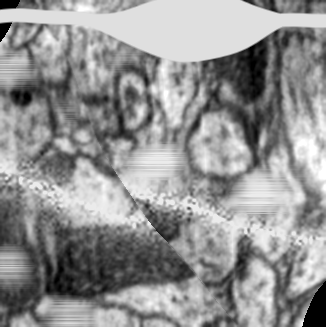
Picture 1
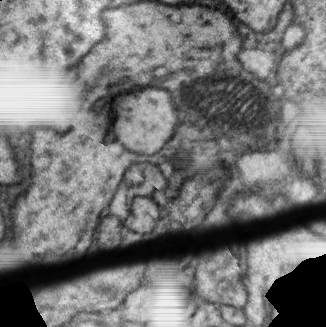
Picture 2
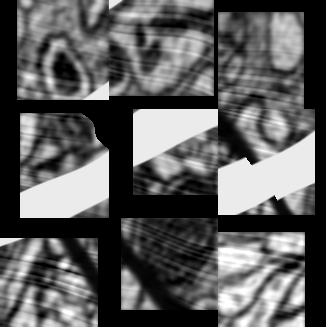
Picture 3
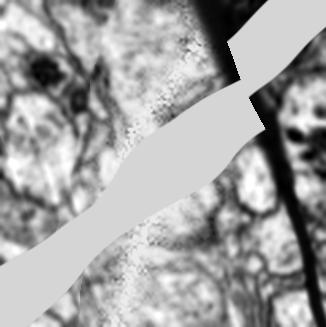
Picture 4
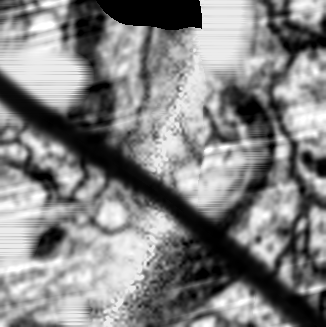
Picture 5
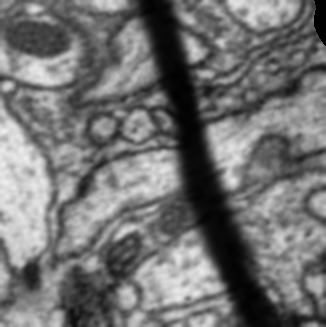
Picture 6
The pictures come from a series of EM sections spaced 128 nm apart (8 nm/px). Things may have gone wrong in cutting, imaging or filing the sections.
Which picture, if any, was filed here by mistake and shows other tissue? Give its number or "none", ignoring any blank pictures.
3

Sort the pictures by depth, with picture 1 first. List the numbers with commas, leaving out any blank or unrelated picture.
1, 5, 2, 4, 6

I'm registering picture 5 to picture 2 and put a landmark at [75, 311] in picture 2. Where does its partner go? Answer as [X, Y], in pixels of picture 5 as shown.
[67, 40]

